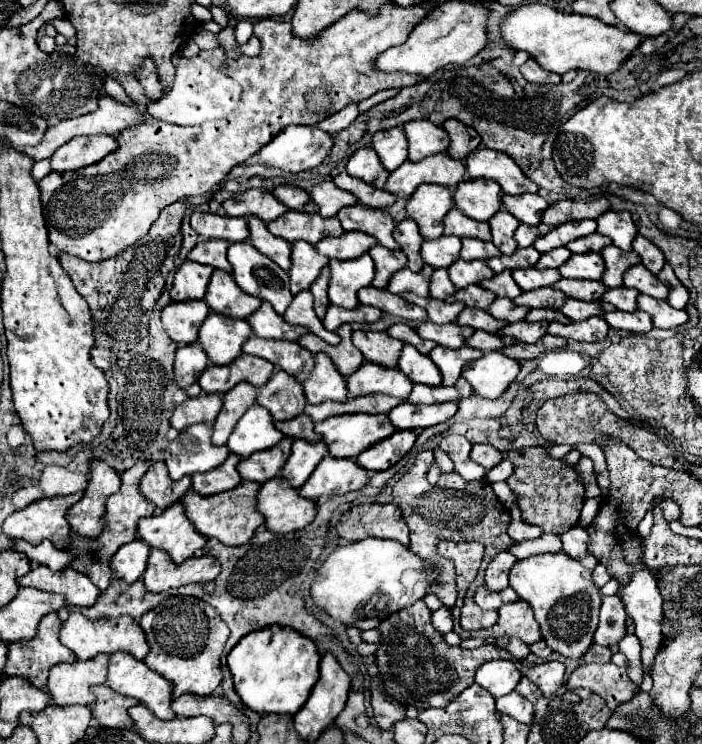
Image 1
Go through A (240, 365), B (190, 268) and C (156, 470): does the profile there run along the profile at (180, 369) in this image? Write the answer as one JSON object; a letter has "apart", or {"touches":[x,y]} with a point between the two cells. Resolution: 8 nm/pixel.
{"A":{"touches":[200,376]},"B":"apart","C":"apart"}

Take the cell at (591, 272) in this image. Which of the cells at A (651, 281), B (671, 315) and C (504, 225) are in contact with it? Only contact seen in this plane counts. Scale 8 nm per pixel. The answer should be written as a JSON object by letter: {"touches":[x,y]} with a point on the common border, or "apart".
{"A":"apart","B":"apart","C":"apart"}

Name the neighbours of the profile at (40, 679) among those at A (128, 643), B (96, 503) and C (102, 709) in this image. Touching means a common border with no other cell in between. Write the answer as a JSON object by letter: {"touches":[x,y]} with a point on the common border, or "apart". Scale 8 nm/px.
{"A":{"touches":[64,644]},"B":"apart","C":"apart"}

